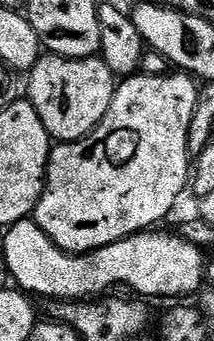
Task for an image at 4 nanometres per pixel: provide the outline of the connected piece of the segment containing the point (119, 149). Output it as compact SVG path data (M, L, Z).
M168 71L159 76L128 76L116 84L109 111L105 111L101 123L88 137L52 148L43 194L33 219L58 249L64 253L91 253L134 233L150 230L170 215L183 189L185 193L189 185L193 168L192 154L187 151L189 123L198 98L196 82L182 71Z

